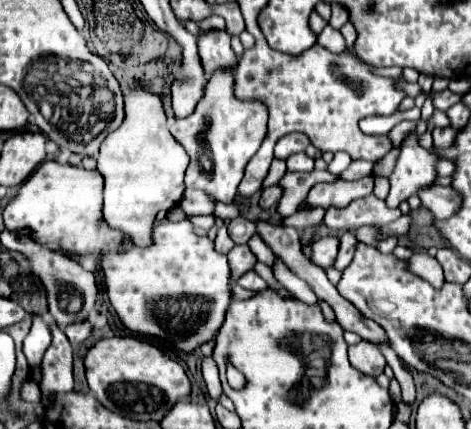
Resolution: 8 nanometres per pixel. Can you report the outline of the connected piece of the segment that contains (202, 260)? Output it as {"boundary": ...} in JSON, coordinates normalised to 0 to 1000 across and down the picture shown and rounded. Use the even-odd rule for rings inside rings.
{"boundary":[[[389,510],[380,520],[346,515],[329,524],[321,557],[325,566],[308,580],[278,576],[270,585],[214,585],[210,613],[223,646],[227,692],[248,739],[274,772],[316,786],[346,786],[346,776],[355,776],[355,786],[329,795],[342,804],[359,804],[376,818],[389,814],[372,804],[372,786],[406,786],[406,776],[423,776],[427,809],[431,800],[456,790],[495,702],[499,655],[490,650],[482,594],[461,590],[444,552],[418,548],[401,510]],[[389,683],[406,683],[414,692]],[[329,692],[355,697],[329,702]],[[321,702],[329,702],[325,716]],[[321,725],[333,730],[346,767],[338,767],[338,748],[321,739]]]}

